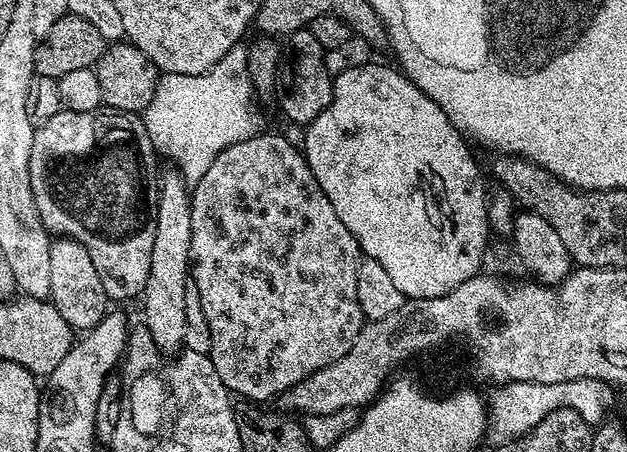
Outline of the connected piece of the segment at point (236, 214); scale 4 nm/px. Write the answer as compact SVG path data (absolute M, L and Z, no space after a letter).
M261 131L255 137L226 147L226 151L222 151L222 155L218 155L218 159L210 163L206 175L202 175L202 179L191 186L190 192L190 279L198 283L198 299L202 299L202 312L206 315L206 323L210 323L210 356L214 371L218 371L218 379L222 379L228 392L252 403L265 403L271 397L272 400L279 398L280 394L302 383L302 379L312 373L342 359L342 355L346 355L346 351L354 347L354 341L358 339L358 333L366 323L362 307L358 305L358 267L362 254L354 235L350 235L342 219L338 219L334 207L330 207L330 199L326 199L322 187L318 187L303 152L297 146L295 149L286 138Z

